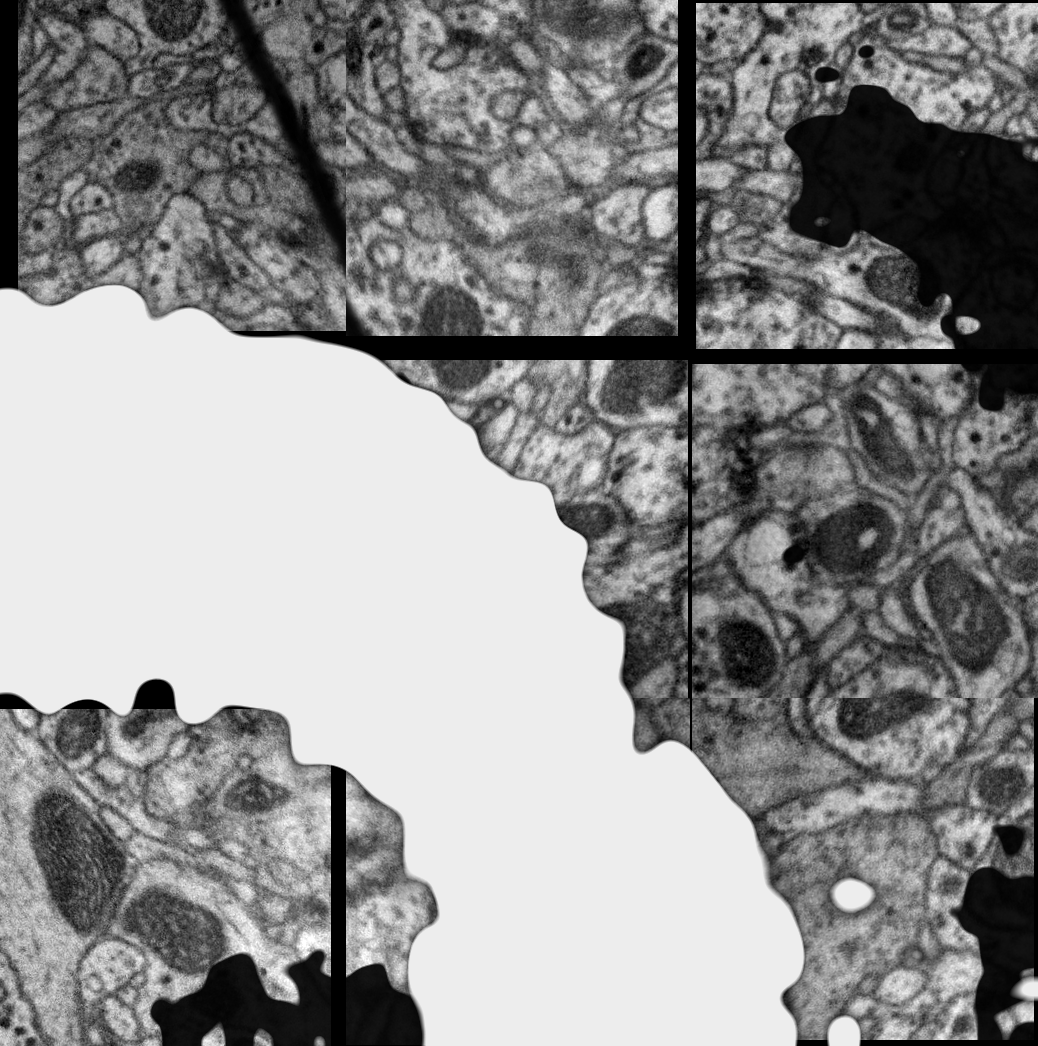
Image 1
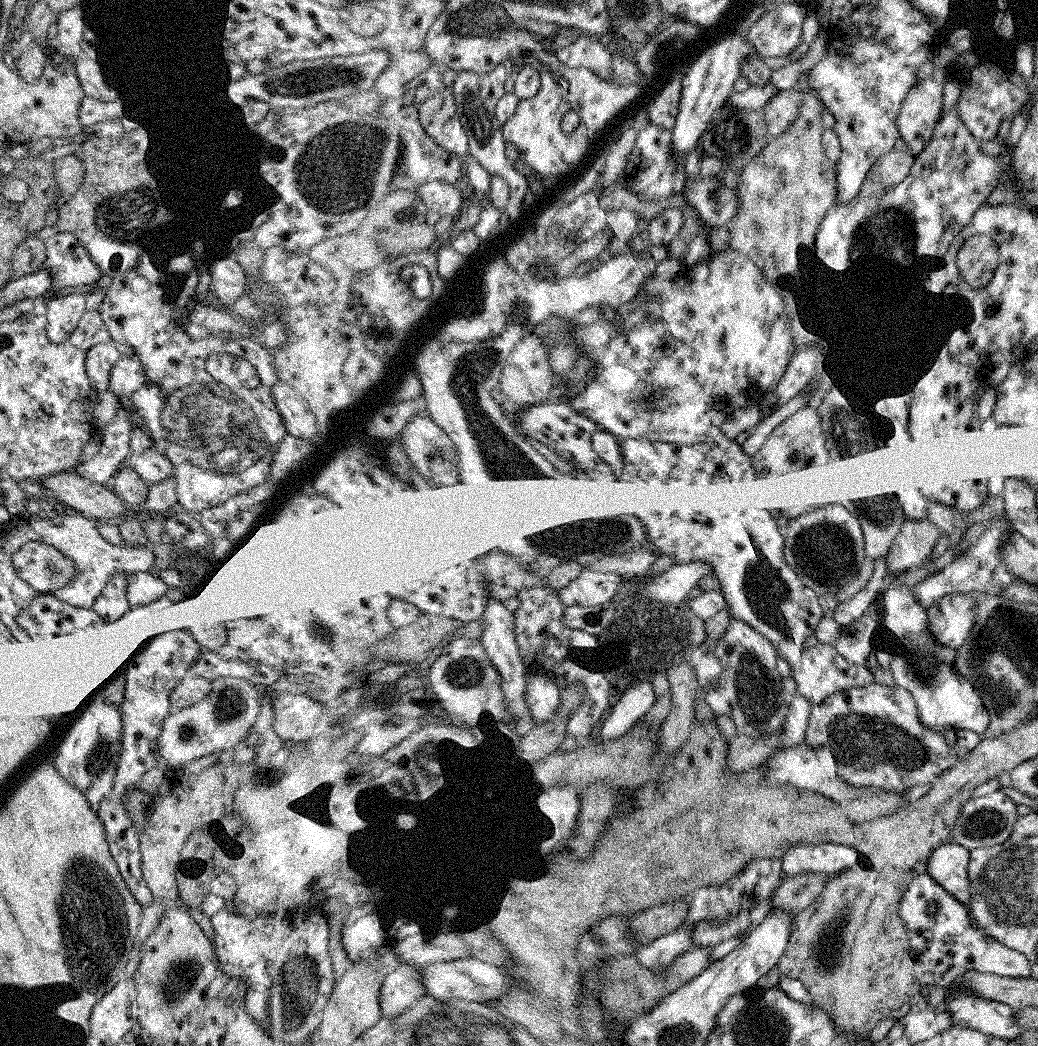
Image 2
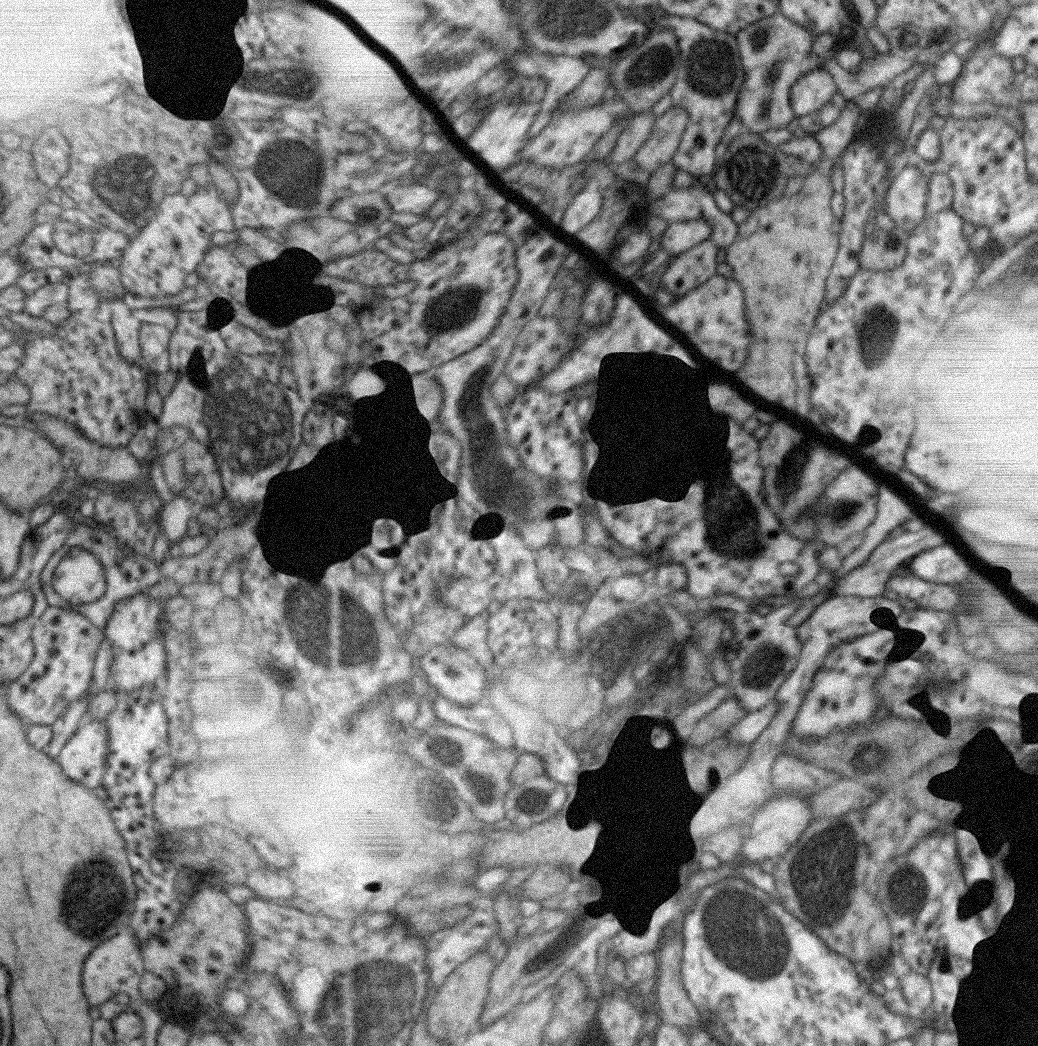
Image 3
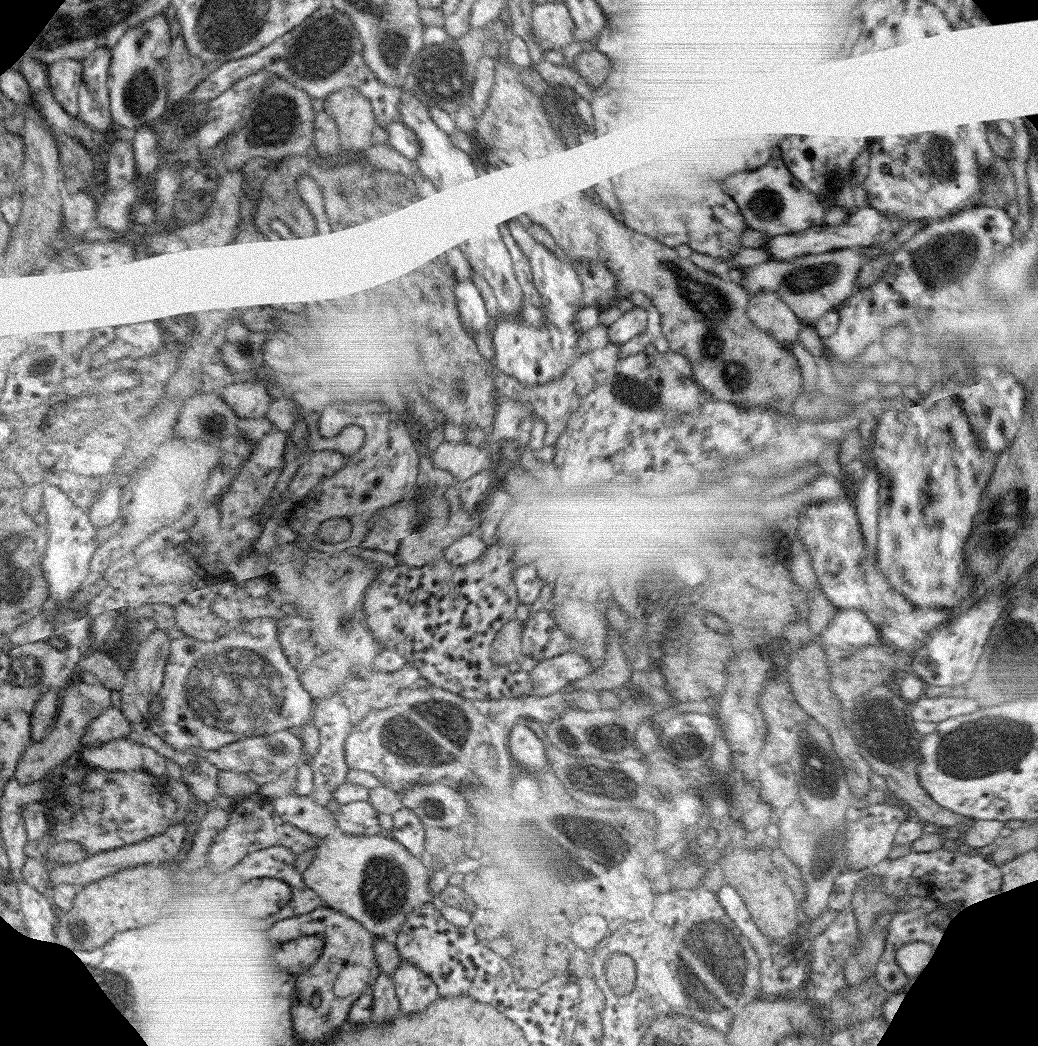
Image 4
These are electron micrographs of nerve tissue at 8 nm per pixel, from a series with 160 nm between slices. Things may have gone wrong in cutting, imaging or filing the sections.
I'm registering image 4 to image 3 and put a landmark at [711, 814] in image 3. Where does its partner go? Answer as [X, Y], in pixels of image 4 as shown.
[882, 692]

